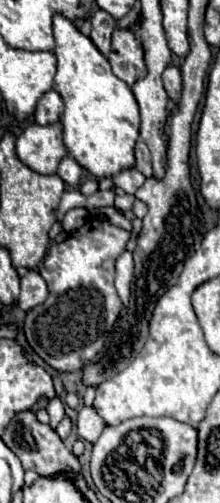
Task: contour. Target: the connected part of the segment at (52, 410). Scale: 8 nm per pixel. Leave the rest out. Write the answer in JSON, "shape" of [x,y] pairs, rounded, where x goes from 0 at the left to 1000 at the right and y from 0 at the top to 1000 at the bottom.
{"shape":[[[245,791],[245,795],[227,795],[227,799],[218,799],[209,819],[218,819],[218,827],[227,827],[227,851],[245,851],[245,855],[255,855],[255,847],[273,843],[273,835],[291,831],[282,811],[291,811],[291,803],[282,803],[282,795],[273,795],[273,791]]]}

